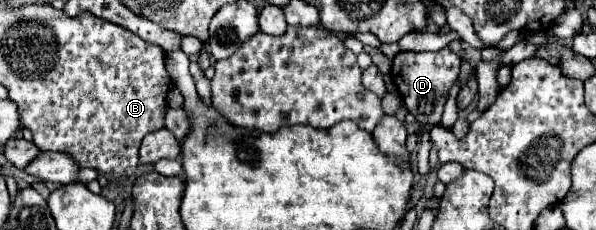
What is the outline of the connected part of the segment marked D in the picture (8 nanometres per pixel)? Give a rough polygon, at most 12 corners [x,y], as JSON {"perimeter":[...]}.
{"perimeter":[[399,52],[391,78],[417,122],[439,124],[461,56]]}

